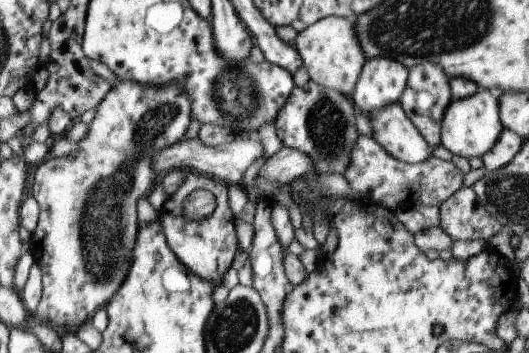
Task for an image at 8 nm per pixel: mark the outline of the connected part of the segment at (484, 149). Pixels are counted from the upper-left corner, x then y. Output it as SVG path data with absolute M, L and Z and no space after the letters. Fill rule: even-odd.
M487 89L483 92L477 91L473 96L452 100L447 106L441 122L441 144L454 156L467 159L481 157L495 146L503 129L497 93Z

